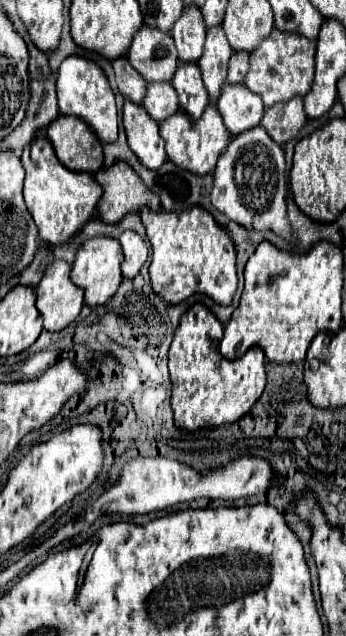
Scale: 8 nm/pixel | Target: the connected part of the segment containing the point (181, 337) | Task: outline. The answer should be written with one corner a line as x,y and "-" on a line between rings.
194,304
180,318
180,326
170,346
170,380
172,380
172,410
178,428
198,430
216,428
240,420
260,398
266,384
266,356
262,348
250,348
246,358
226,360
220,356
222,322
204,306

